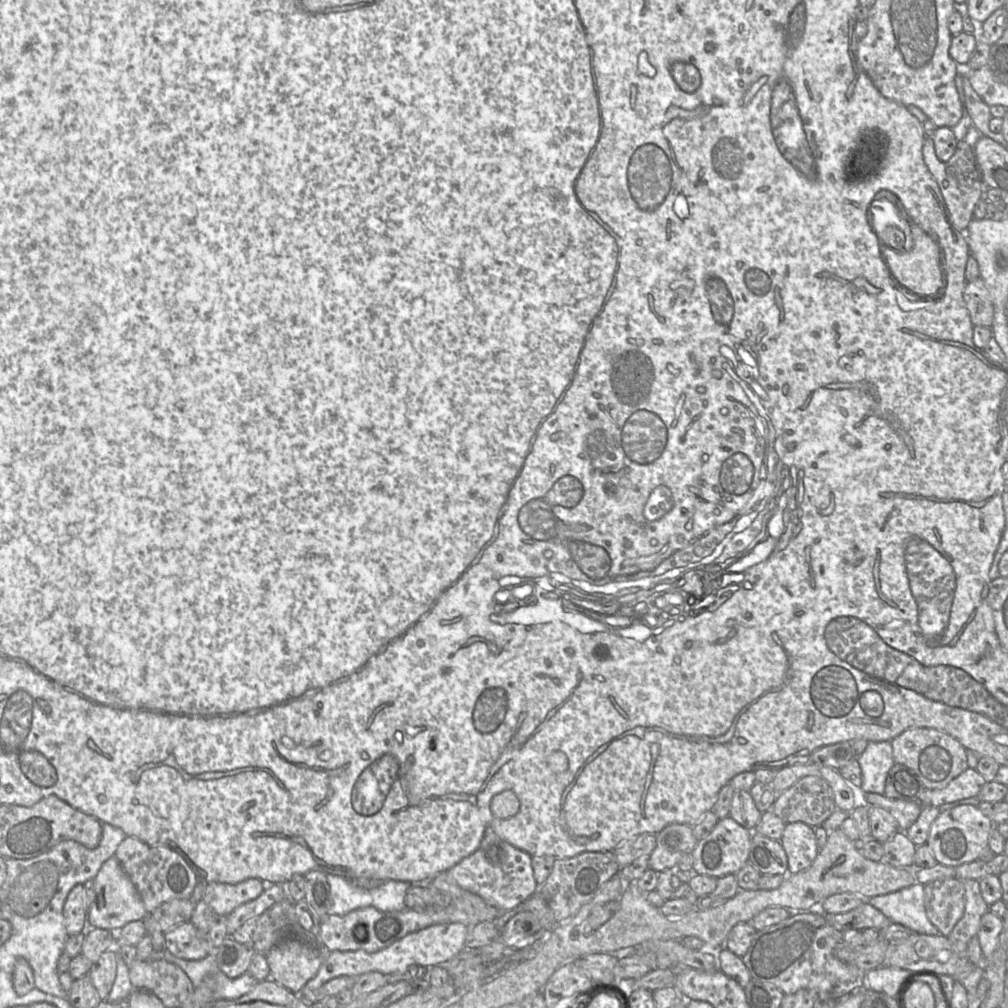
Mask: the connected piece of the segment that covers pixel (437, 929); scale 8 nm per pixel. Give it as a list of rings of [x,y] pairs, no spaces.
[[[462,923],[437,924],[409,933],[390,946],[374,953],[368,953],[364,950],[325,951],[325,959],[319,971],[306,983],[299,992],[299,996],[305,1001],[305,997],[312,997],[312,991],[320,988],[329,980],[340,976],[359,977],[368,972],[392,975],[405,972],[411,966],[431,968],[445,964],[465,949],[465,941],[469,930],[470,928]]]

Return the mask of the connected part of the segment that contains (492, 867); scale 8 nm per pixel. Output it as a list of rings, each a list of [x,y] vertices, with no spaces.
[[[487,828],[478,849],[444,874],[459,887],[477,894],[500,911],[518,907],[539,891],[532,868],[532,856],[501,839]]]

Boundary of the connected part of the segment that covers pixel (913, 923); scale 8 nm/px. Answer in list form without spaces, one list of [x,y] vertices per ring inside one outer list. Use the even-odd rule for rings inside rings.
[[[916,883],[896,892],[874,896],[867,901],[892,923],[901,924],[917,934],[939,935],[939,930],[926,915],[924,887]]]

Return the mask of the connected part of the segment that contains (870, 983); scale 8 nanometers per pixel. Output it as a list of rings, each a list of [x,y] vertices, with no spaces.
[[[889,966],[874,968],[865,973],[862,989],[893,997],[900,985],[913,973],[915,972]]]

